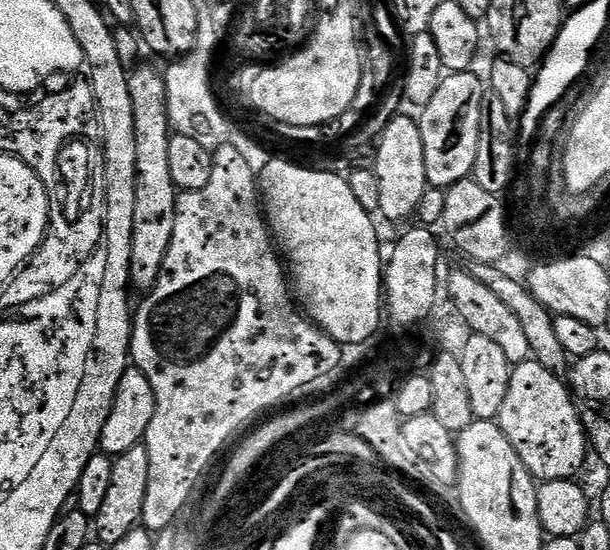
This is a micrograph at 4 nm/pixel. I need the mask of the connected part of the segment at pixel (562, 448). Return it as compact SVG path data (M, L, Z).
M526 360L513 368L498 424L537 482L575 478L584 465L584 456L589 456L589 439L569 386L536 360Z

